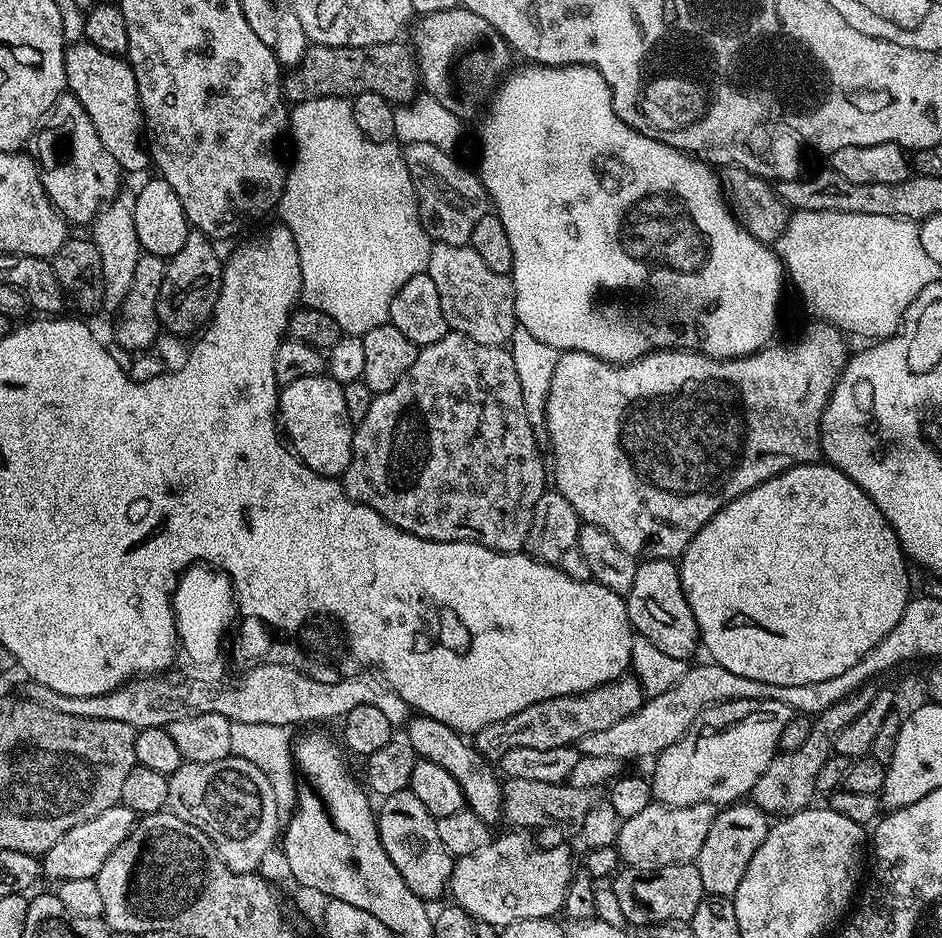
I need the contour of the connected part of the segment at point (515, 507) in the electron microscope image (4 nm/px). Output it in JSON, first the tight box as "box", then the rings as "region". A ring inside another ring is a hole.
{"box":[342,330,546,552],"region":[[[449,330],[441,340],[425,344],[417,351],[414,366],[402,374],[398,386],[385,392],[377,392],[370,402],[366,418],[355,425],[352,433],[352,457],[350,466],[342,477],[344,493],[360,504],[370,506],[386,522],[403,532],[414,534],[423,540],[434,542],[474,542],[495,552],[519,552],[527,545],[530,522],[534,522],[534,506],[546,490],[546,456],[530,430],[530,418],[526,418],[526,405],[522,402],[522,386],[518,386],[518,373],[514,371],[514,358],[507,347],[494,344],[479,344],[474,338],[466,338],[460,332]]]}

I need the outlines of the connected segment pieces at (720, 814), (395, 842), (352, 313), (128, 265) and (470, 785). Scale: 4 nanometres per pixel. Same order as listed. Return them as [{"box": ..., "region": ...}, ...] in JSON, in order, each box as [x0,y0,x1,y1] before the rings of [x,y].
[{"box":[694,802,769,898],"region":[[[737,802],[717,811],[710,834],[706,834],[706,842],[702,842],[702,850],[694,861],[698,874],[702,874],[707,895],[729,898],[736,895],[738,882],[742,882],[742,874],[746,874],[746,866],[750,866],[750,858],[754,858],[758,846],[762,846],[769,827],[768,813],[751,802]]]},{"box":[376,787,454,902],"region":[[[409,787],[398,790],[398,794],[383,797],[379,803],[376,825],[382,850],[386,850],[386,858],[390,858],[390,862],[394,862],[395,868],[398,869],[398,874],[402,874],[402,882],[406,882],[406,886],[410,886],[410,890],[414,890],[414,894],[418,894],[425,902],[432,902],[435,896],[440,896],[443,892],[445,895],[452,879],[454,857],[446,850],[446,846],[442,846],[442,838],[438,838],[436,817],[428,813],[422,802],[418,802],[418,797]]]},{"box":[278,98,433,338],"region":[[[314,98],[310,102],[302,102],[295,105],[290,112],[290,137],[296,143],[296,161],[291,161],[288,168],[288,180],[284,183],[284,193],[278,205],[279,219],[288,227],[290,234],[294,234],[294,242],[298,242],[298,259],[302,261],[302,290],[300,291],[303,303],[314,310],[322,310],[322,314],[330,314],[334,322],[338,322],[341,333],[349,336],[363,338],[374,326],[382,326],[389,323],[390,302],[414,274],[425,271],[430,258],[430,250],[433,241],[424,233],[424,227],[420,221],[420,211],[416,205],[416,191],[412,176],[404,161],[401,149],[395,148],[395,143],[375,144],[367,140],[354,126],[354,114],[352,113],[352,100],[342,98]]]},{"box":[90,191,142,313],"region":[[[131,191],[117,192],[116,196],[101,208],[90,225],[90,239],[96,245],[98,258],[102,258],[102,302],[105,313],[119,313],[122,302],[126,302],[126,294],[130,294],[130,281],[134,279],[134,266],[138,266],[138,258],[142,254],[138,230],[134,230],[135,201],[136,197]]]},{"box":[406,714,504,826],"region":[[[419,714],[409,719],[406,731],[408,731],[406,738],[410,746],[414,746],[419,759],[434,762],[434,766],[442,766],[442,770],[447,770],[448,773],[454,774],[454,778],[458,778],[458,786],[462,786],[465,805],[471,808],[474,814],[478,814],[482,822],[493,826],[499,825],[498,822],[501,823],[504,815],[504,786],[497,769],[484,759],[475,743],[468,741],[467,744],[464,741],[467,739],[450,726]]]}]

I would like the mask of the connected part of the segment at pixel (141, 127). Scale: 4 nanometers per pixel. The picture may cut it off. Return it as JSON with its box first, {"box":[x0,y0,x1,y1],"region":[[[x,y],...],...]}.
{"box":[64,42,150,173],"region":[[[81,42],[67,45],[64,53],[64,83],[67,91],[78,102],[82,102],[82,110],[90,114],[90,122],[94,122],[94,130],[110,150],[110,158],[118,162],[125,173],[140,172],[149,167],[150,152],[140,139],[145,139],[146,121],[144,111],[138,98],[138,82],[134,78],[134,70],[127,59],[111,56],[98,46]]]}

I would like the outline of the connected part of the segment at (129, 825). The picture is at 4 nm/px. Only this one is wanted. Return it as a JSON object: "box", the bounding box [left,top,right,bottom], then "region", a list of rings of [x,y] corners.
{"box":[42,803,138,882],"region":[[[122,803],[110,806],[110,810],[102,810],[98,818],[90,818],[90,822],[82,822],[74,826],[74,830],[66,830],[54,846],[45,852],[42,857],[42,872],[45,877],[49,876],[53,882],[69,880],[70,878],[94,878],[102,870],[106,858],[126,842],[128,835],[136,824],[138,817]]]}

